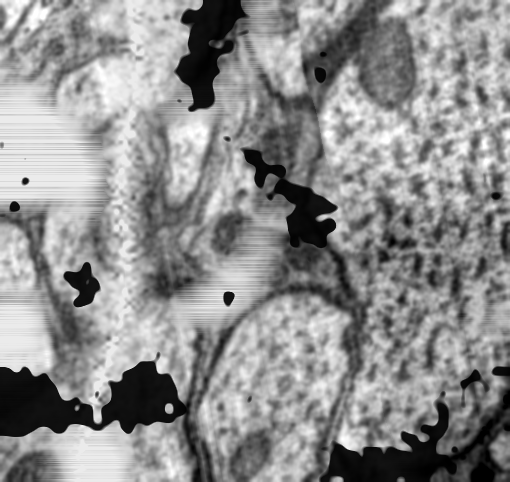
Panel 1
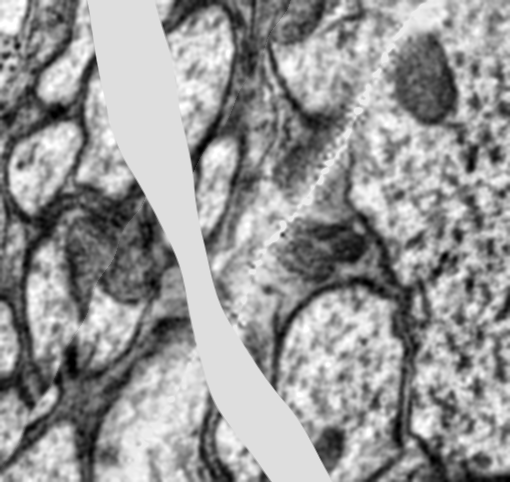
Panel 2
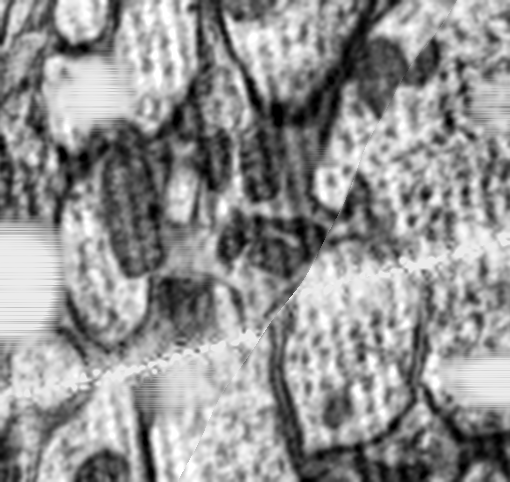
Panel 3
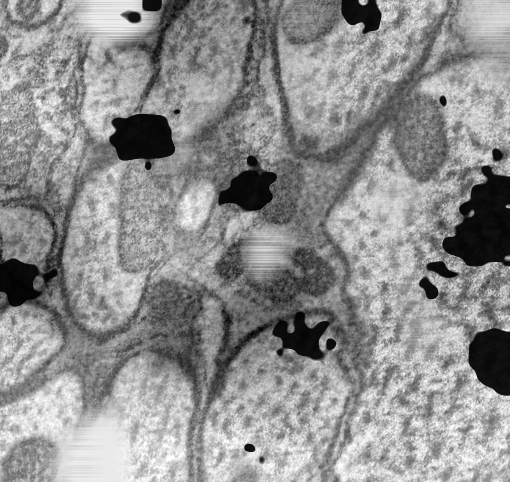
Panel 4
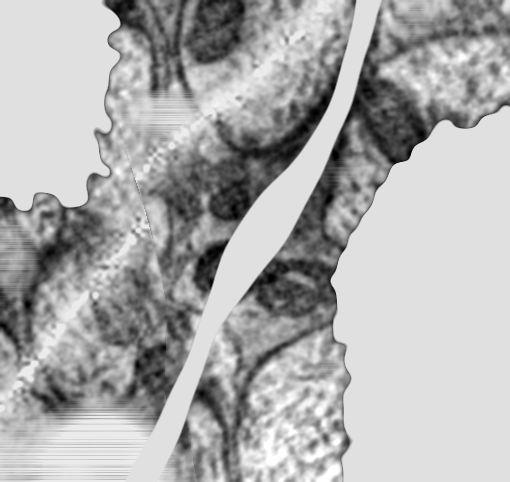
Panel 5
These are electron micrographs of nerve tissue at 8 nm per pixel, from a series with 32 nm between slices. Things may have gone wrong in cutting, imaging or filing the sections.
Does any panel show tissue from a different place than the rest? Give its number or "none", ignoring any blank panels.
none

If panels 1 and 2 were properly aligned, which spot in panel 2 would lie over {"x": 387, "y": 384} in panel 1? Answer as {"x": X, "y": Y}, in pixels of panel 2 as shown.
{"x": 464, "y": 396}

